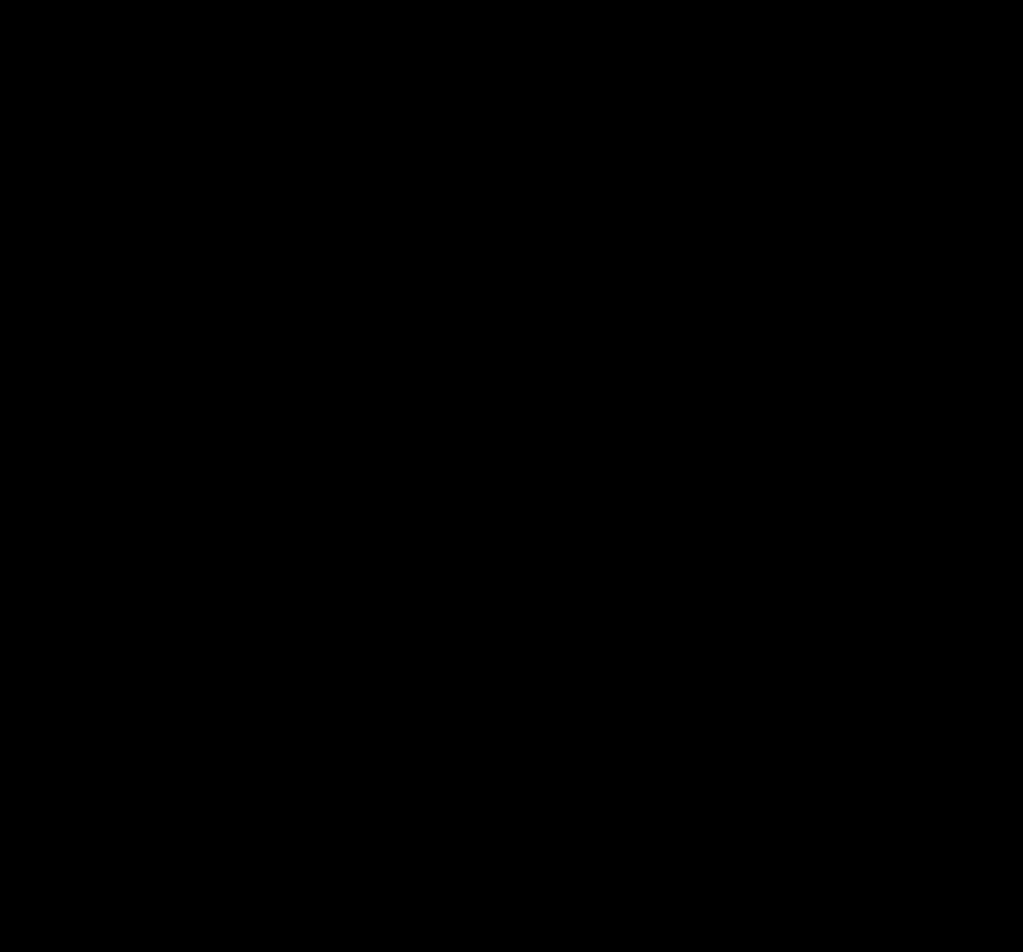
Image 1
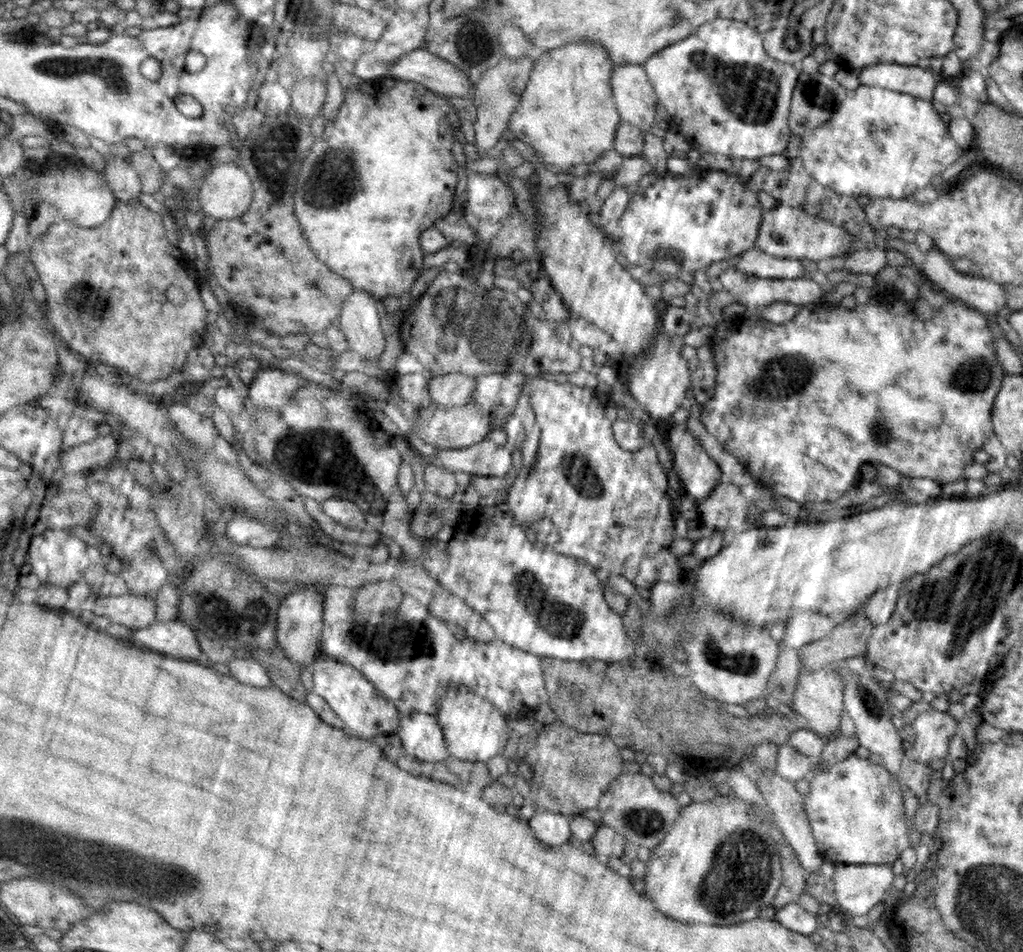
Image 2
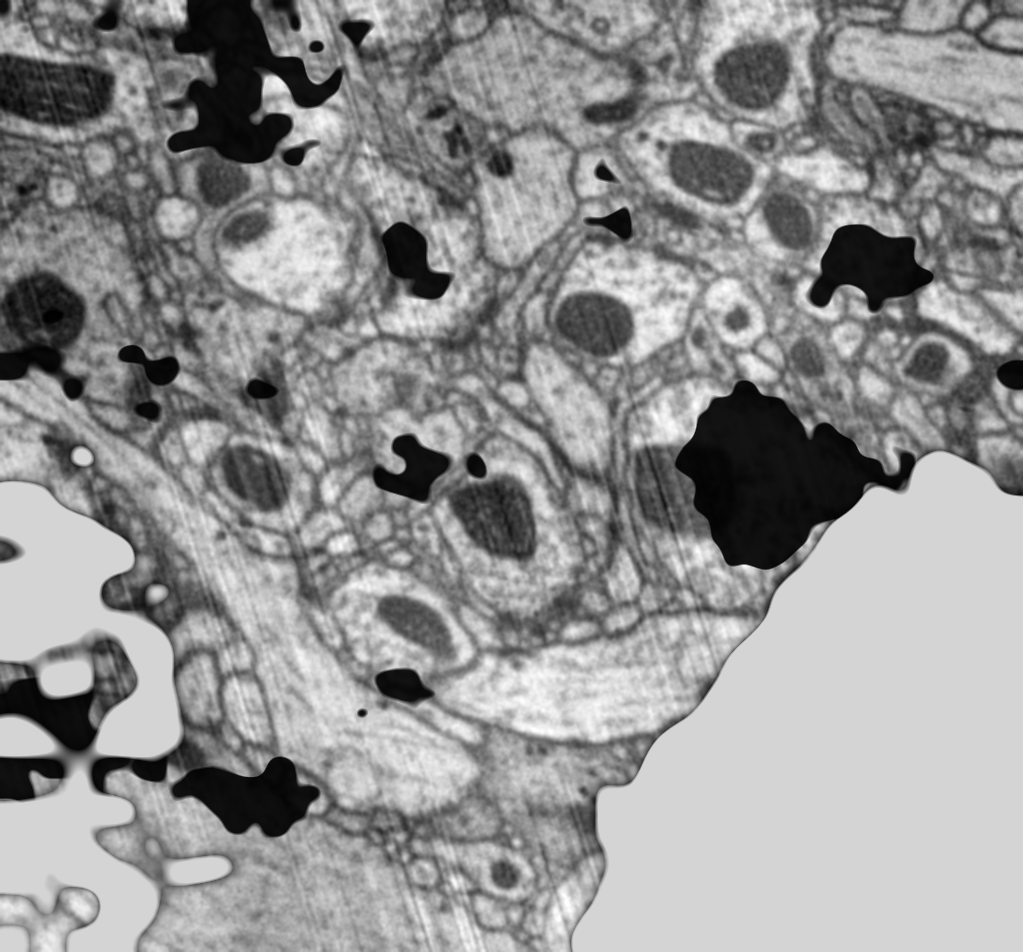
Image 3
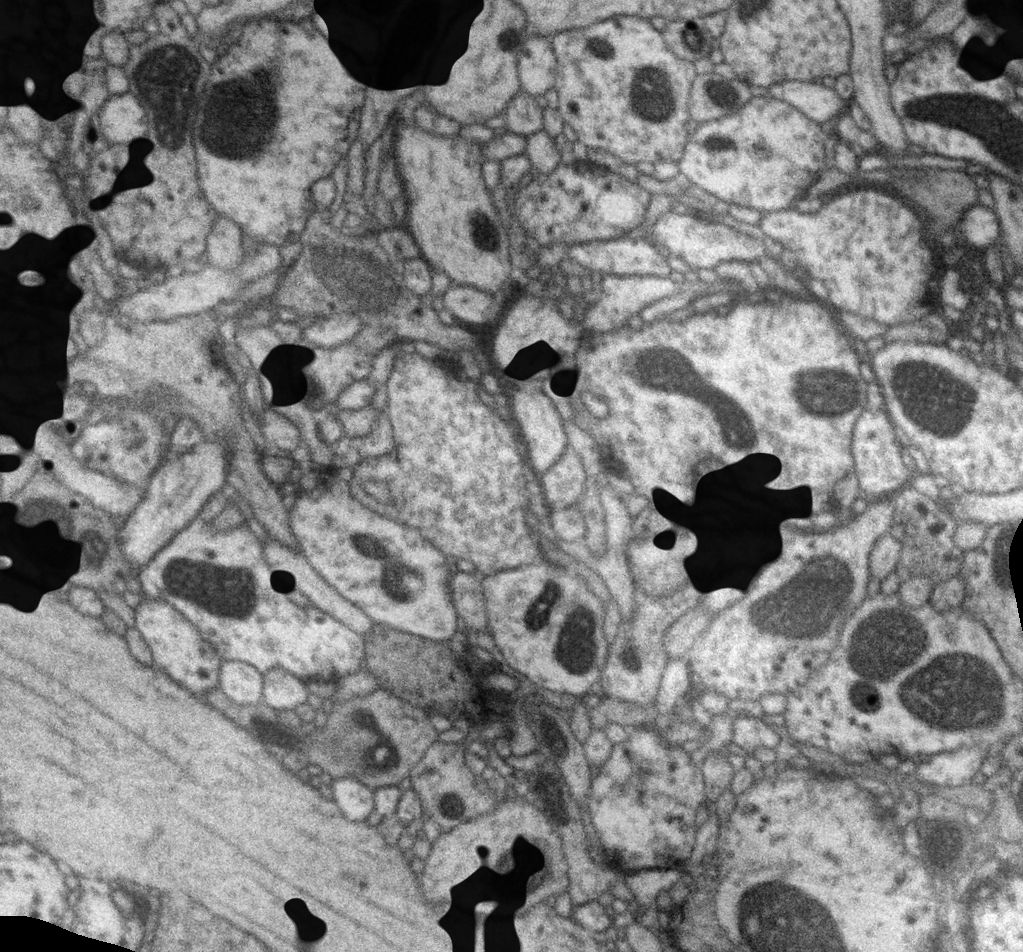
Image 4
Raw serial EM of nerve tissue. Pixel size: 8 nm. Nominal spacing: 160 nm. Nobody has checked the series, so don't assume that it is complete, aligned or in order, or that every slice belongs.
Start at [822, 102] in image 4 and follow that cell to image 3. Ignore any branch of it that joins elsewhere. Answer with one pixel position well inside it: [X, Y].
[824, 170]

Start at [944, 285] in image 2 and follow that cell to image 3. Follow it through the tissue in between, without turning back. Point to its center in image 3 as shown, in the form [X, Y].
[872, 387]

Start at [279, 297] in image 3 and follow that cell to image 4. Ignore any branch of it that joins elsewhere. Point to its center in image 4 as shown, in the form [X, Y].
[273, 120]

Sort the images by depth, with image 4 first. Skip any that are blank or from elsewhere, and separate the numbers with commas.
4, 2, 3

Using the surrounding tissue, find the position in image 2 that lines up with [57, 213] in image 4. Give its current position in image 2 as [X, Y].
[185, 294]

